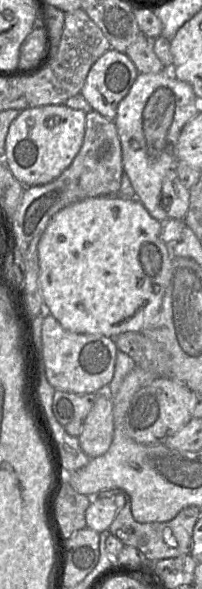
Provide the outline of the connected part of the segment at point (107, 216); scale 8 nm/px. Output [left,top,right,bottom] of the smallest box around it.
[38,195,172,338]

